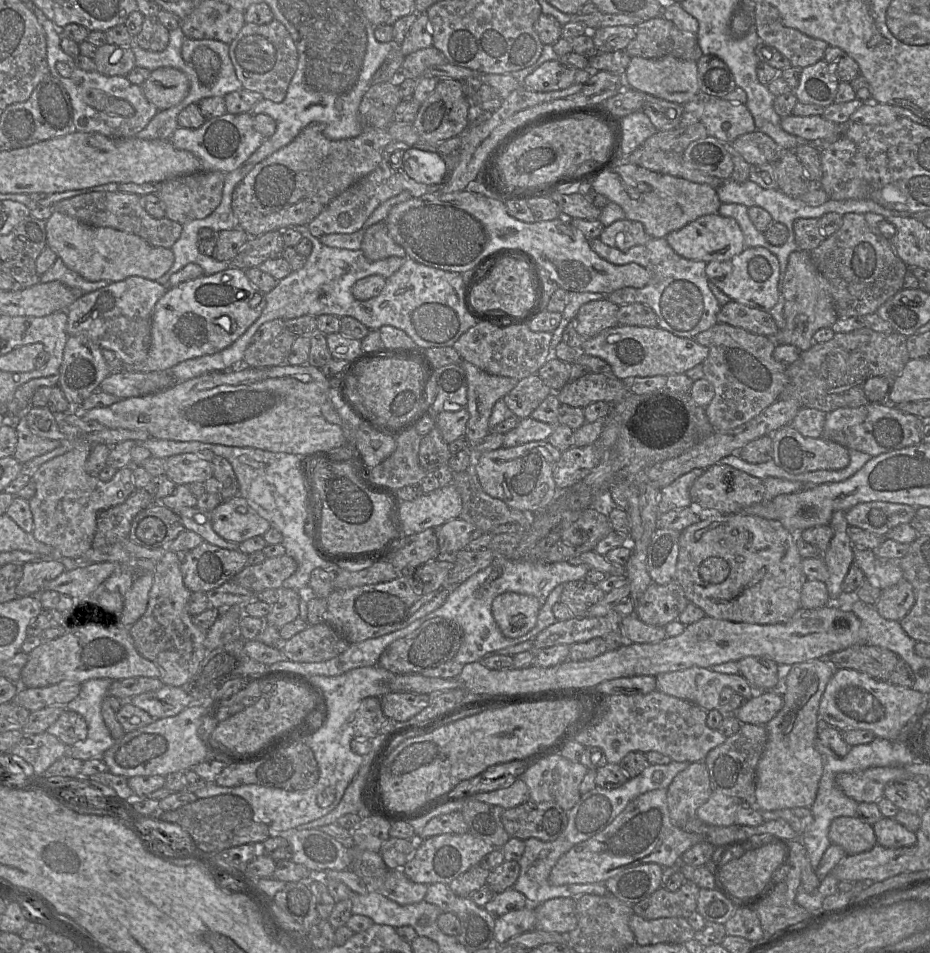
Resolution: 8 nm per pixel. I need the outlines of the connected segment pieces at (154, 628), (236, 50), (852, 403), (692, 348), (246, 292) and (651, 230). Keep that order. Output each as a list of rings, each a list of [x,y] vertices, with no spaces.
[[[126,538],[121,546],[133,560],[148,559],[155,563],[147,609],[143,616],[128,628],[133,644],[141,656],[158,667],[159,679],[164,685],[181,687],[194,676],[205,658],[207,635],[192,622],[192,616],[188,612],[191,592],[183,582],[180,569],[181,555],[167,548],[147,549],[129,538]]]
[[[275,18],[267,24],[246,23],[229,44],[229,57],[243,88],[259,92],[265,99],[279,103],[285,99],[296,71],[298,52],[286,27]]]
[[[864,327],[851,332],[835,333],[831,340],[814,343],[810,349],[801,352],[794,363],[787,365],[786,386],[780,399],[796,401],[802,408],[817,409],[825,413],[830,413],[838,408],[890,405],[893,385],[909,360],[907,336],[897,331],[886,334]]]
[[[630,325],[608,328],[597,336],[586,339],[582,349],[585,354],[606,361],[612,374],[625,382],[635,377],[683,374],[697,365],[702,365],[709,354],[709,349],[693,338],[678,337],[660,327]]]
[[[234,267],[168,288],[153,310],[151,345],[146,360],[134,365],[123,363],[123,371],[169,371],[185,360],[221,351],[245,333],[259,318],[265,305],[265,295],[252,285],[244,270]]]
[[[620,161],[592,180],[592,189],[619,205],[629,220],[640,222],[652,238],[665,238],[701,216],[717,214],[722,204],[716,189],[706,184],[660,174]]]

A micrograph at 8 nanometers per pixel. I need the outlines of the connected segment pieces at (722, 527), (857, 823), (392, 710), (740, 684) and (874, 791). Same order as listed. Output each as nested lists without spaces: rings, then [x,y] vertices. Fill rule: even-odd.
[[[702,513],[702,520],[700,522],[687,527],[681,532],[676,581],[681,585],[689,602],[703,609],[707,616],[733,622],[752,624],[778,624],[787,622],[801,608],[801,591],[807,580],[802,569],[803,558],[799,553],[798,539],[798,534],[785,528],[778,520],[766,519],[760,516],[742,513]]]
[[[857,816],[835,818],[829,828],[829,839],[832,844],[842,847],[847,855],[868,851],[877,844],[872,825]]]
[[[389,692],[380,697],[383,713],[397,722],[409,720],[430,703],[430,696],[406,692]]]
[[[691,667],[685,670],[662,673],[656,676],[656,691],[685,700],[709,712],[718,709],[720,694],[726,687],[733,689],[750,700],[753,698],[753,687],[739,674],[724,674],[709,668]]]
[[[904,766],[871,767],[856,773],[839,773],[836,783],[844,794],[858,803],[876,803],[884,797],[885,786],[895,780],[914,778]]]

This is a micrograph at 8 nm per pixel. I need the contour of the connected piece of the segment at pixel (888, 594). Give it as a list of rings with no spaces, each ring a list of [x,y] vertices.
[[[904,578],[896,585],[882,591],[875,608],[883,618],[900,623],[900,620],[907,615],[914,603],[913,587]]]

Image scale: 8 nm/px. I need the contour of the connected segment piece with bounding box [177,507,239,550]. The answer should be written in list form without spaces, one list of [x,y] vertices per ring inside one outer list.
[[[197,507],[182,508],[177,511],[177,515],[186,530],[197,533],[205,542],[227,550],[238,550],[239,544],[224,540],[213,530],[211,512]]]

